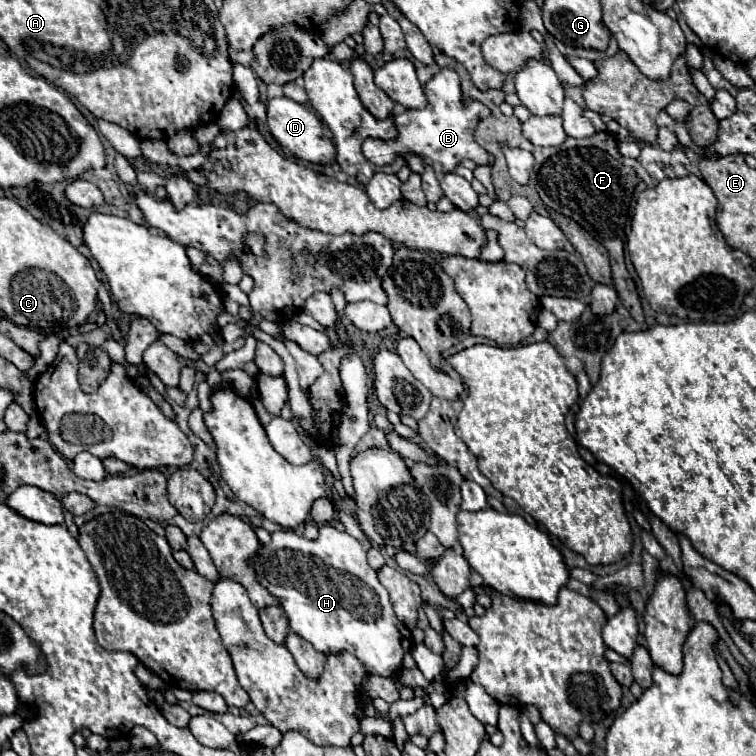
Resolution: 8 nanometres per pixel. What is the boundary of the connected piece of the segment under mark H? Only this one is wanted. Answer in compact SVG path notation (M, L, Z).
M323 525L319 527L319 537L313 541L297 535L295 531L275 531L273 541L269 545L259 545L257 553L247 559L247 565L253 569L257 581L277 599L279 607L283 607L289 617L289 627L307 639L319 653L337 653L341 649L351 651L361 659L367 673L381 677L395 677L393 673L401 669L411 633L395 617L389 593L379 583L377 573L369 567L365 549L347 531L339 531L333 525Z

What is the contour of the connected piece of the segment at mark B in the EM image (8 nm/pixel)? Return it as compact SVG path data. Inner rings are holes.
M443 67L431 81L427 81L423 89L427 95L427 107L419 111L405 109L403 113L395 115L395 127L399 135L391 141L367 139L363 143L363 155L373 165L383 167L383 165L391 165L397 155L413 151L423 157L425 165L431 165L435 173L441 175L453 173L463 159L471 159L477 165L487 165L487 151L475 143L473 133L477 129L477 123L491 115L491 109L479 101L467 101L467 105L461 105L465 97L461 95L459 75L447 67Z

